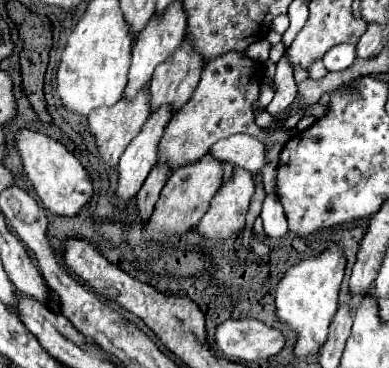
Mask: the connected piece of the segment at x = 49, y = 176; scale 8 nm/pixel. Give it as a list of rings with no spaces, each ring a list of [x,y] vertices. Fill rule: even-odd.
[[[21,129],[17,133],[17,147],[23,159],[25,173],[33,183],[37,195],[41,197],[45,209],[61,217],[75,217],[93,197],[93,181],[85,167],[75,159],[75,155],[59,141],[45,137],[41,133]]]

